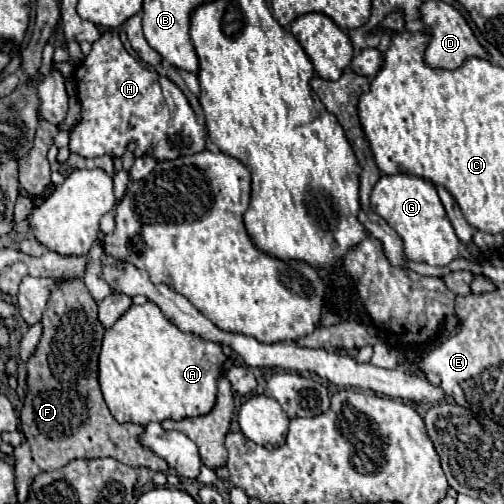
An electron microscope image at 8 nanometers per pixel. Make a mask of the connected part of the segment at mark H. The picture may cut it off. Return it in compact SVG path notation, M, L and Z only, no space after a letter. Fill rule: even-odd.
M106 32L100 36L100 40L92 44L92 52L76 68L76 86L78 86L78 98L82 104L82 120L70 132L70 152L72 154L80 154L84 158L98 158L98 156L108 154L116 158L126 152L130 142L136 144L136 150L134 150L136 156L152 154L156 160L174 160L178 156L196 154L204 150L206 130L196 122L196 116L186 96L182 94L182 90L166 76L160 76L158 72L142 68L142 64L136 62L124 50L116 32Z

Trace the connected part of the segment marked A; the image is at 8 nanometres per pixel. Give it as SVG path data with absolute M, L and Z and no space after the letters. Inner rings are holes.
M154 302L144 306L132 306L112 328L106 330L98 360L98 380L104 400L118 422L134 422L146 426L148 422L162 420L184 420L192 416L204 416L214 408L218 392L218 376L224 376L224 356L222 348L210 340L202 340L192 332L182 332L172 324Z

